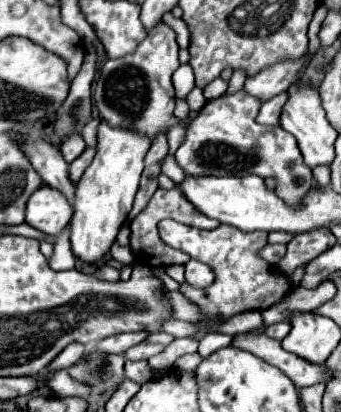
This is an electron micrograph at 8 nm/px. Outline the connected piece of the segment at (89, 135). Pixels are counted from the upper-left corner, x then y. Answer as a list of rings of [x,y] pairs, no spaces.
[[[90,119],[86,125],[84,125],[84,131],[82,131],[82,137],[86,141],[88,147],[96,147],[96,127],[98,127],[100,119]]]

